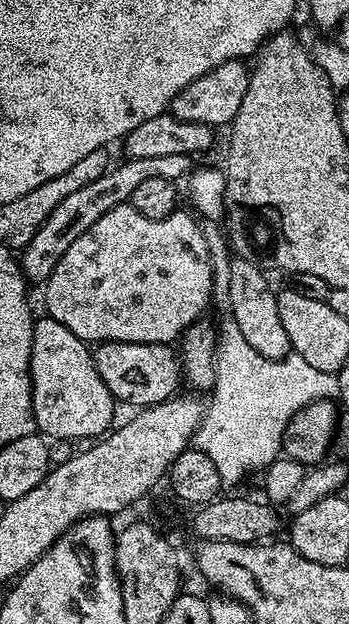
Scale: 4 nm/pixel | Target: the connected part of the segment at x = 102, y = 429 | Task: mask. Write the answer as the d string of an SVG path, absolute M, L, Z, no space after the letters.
M38 317L34 321L30 388L37 430L51 440L94 441L105 436L115 422L113 419L116 400L108 385L100 381L100 373L96 373L91 348L80 337L76 337L72 329L64 329L60 321L49 317Z

